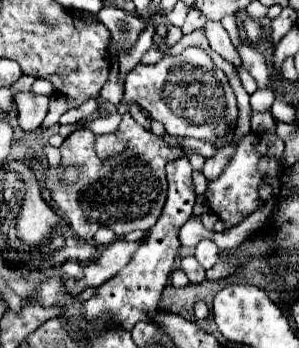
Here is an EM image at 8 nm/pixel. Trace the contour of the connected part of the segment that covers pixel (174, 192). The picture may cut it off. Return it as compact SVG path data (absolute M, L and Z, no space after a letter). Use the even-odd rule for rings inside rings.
M179 157L173 163L167 163L167 201L163 207L163 213L159 221L147 231L147 237L143 239L143 245L135 251L129 265L123 267L115 277L105 281L99 289L95 289L95 295L85 301L87 317L99 317L99 313L111 313L123 329L133 329L135 323L141 319L149 319L149 313L157 309L157 303L161 299L161 291L165 289L171 273L175 271L175 257L179 253L179 229L183 223L191 217L193 205L195 205L195 191L191 181L191 165L187 157Z

